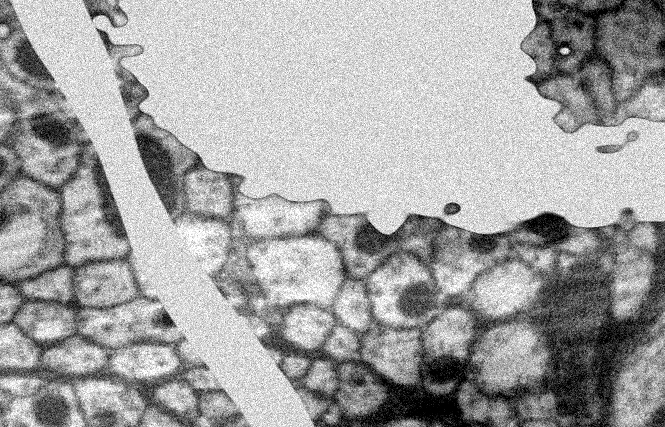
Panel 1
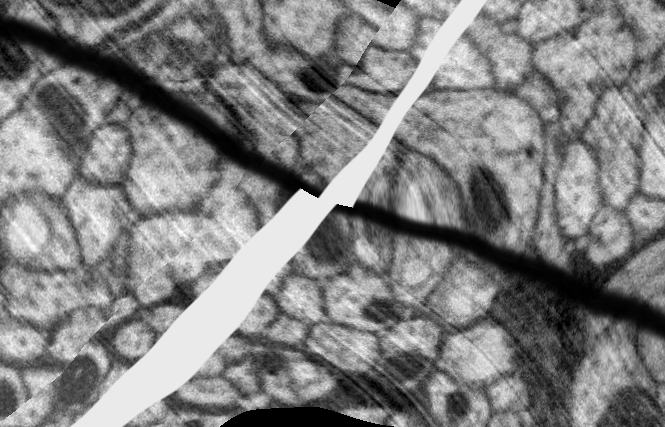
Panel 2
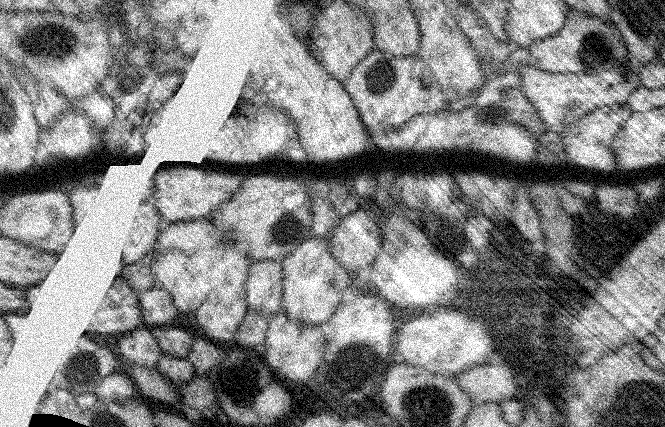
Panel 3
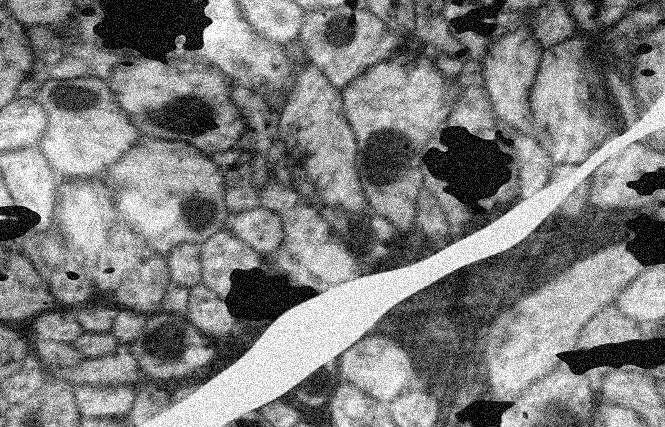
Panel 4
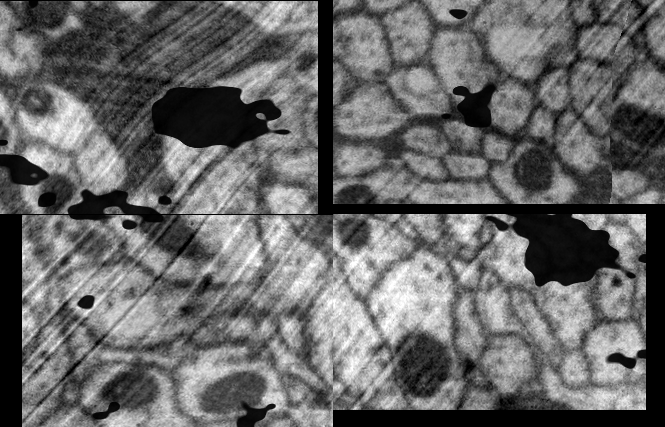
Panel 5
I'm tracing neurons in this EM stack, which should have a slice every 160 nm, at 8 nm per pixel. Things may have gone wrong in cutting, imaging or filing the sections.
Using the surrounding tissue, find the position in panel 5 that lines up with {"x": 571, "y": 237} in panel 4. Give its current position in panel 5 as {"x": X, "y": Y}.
{"x": 264, "y": 26}

